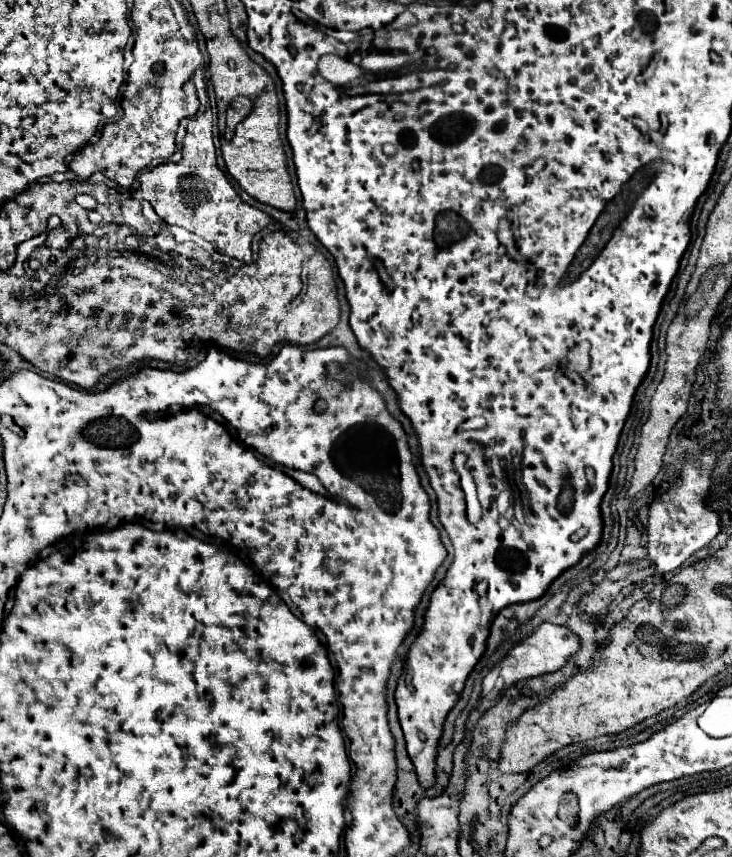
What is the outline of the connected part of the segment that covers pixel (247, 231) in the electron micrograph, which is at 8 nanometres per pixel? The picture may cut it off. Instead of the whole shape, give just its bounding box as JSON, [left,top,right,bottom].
[139,109,271,263]

